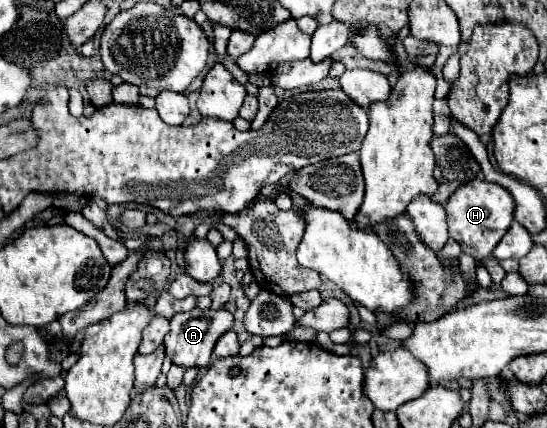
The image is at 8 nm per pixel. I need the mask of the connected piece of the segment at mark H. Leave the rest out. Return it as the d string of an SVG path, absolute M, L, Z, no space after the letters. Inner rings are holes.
M472 180L462 184L446 202L446 222L448 222L448 234L454 238L464 254L474 256L476 260L486 260L496 244L502 240L506 230L512 224L512 196L508 190L504 190L500 184L486 182L486 180Z

